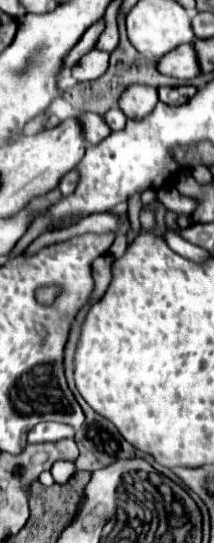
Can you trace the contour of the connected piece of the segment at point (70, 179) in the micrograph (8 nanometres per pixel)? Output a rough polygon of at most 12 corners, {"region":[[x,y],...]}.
{"region":[[76,171],[60,179],[58,189],[62,195],[70,195],[76,189]]}

